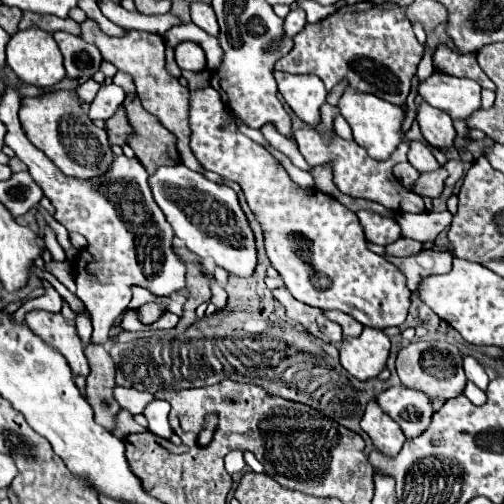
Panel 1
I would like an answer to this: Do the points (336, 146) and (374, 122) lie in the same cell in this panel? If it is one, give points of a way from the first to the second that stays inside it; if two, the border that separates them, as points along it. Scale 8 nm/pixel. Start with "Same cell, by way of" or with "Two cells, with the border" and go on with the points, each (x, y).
Two cells, with the border (353, 140), (355, 140), (357, 145), (367, 150), (368, 156), (379, 161), (387, 160), (395, 152), (395, 149), (398, 149), (398, 146), (405, 141)

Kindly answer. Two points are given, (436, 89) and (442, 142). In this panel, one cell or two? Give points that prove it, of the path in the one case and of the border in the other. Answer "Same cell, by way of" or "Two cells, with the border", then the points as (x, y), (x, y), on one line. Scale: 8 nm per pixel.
Two cells, with the border (424, 100), (427, 103), (429, 103), (431, 107), (436, 107), (437, 109), (443, 110), (445, 111), (445, 113), (448, 113), (453, 120)

